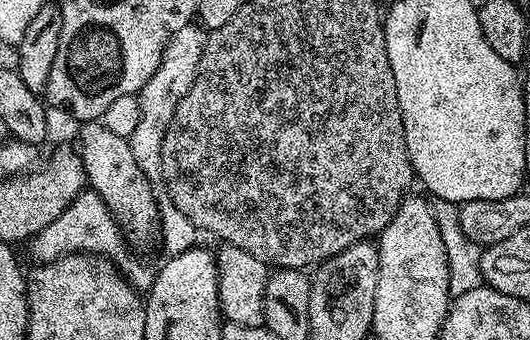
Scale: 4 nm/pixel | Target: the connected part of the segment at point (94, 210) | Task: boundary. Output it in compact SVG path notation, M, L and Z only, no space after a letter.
M83 191L74 198L74 202L67 207L44 231L31 237L28 242L30 253L38 263L57 261L59 257L71 255L97 255L116 263L123 277L139 291L148 291L154 282L155 270L149 269L138 257L133 257L126 250L127 238L123 234L121 225L105 205L104 199L93 191Z

